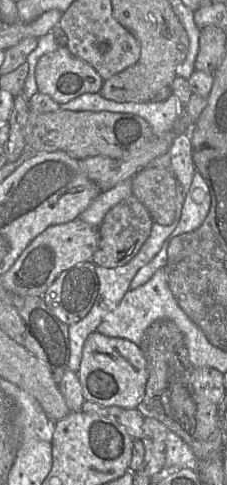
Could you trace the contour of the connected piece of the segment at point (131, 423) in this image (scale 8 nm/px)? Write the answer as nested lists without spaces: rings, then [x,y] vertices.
[[[84,401],[81,411],[95,413],[120,423],[133,439],[141,439],[143,435],[145,417],[137,408],[125,409],[118,406],[103,406],[90,401]]]

